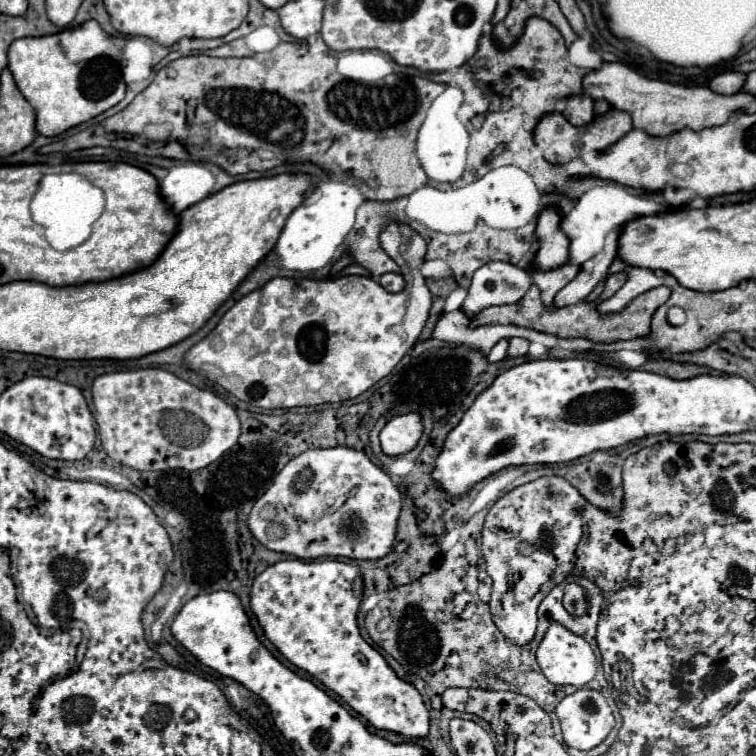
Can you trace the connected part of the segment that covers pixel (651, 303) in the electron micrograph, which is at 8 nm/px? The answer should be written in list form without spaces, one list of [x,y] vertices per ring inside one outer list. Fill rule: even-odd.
[[[531,285],[529,293],[517,303],[517,305],[495,305],[495,307],[485,307],[481,313],[477,313],[469,327],[479,327],[479,325],[521,325],[521,327],[529,327],[541,333],[549,333],[549,335],[557,335],[563,339],[571,339],[571,337],[583,337],[589,339],[593,343],[615,343],[615,341],[623,341],[623,339],[637,339],[637,337],[645,337],[651,333],[651,317],[653,313],[667,301],[669,297],[669,289],[667,287],[657,287],[651,291],[641,293],[639,297],[635,297],[623,311],[619,313],[599,313],[597,311],[597,301],[589,303],[589,301],[579,301],[575,305],[567,305],[561,307],[557,311],[547,311],[541,303],[539,297],[539,289],[537,285]]]

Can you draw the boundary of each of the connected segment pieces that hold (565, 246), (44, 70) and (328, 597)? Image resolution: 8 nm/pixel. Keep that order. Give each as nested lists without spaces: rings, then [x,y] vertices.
[[[545,209],[539,215],[535,233],[539,239],[535,265],[539,269],[555,269],[569,259],[569,241],[565,241],[565,235],[557,229],[557,221],[561,221],[561,215],[555,209]]]
[[[85,21],[55,35],[13,41],[9,47],[9,71],[37,113],[37,133],[45,137],[58,136],[117,105],[125,97],[119,57],[121,49],[115,47],[113,39],[97,21]]]
[[[335,558],[312,561],[291,559],[267,567],[251,587],[251,609],[265,631],[265,637],[299,669],[311,673],[325,687],[333,689],[353,711],[365,717],[375,729],[387,729],[405,737],[425,737],[429,733],[429,711],[419,691],[397,677],[385,657],[373,649],[359,633],[357,609],[363,595],[363,577],[359,567]]]

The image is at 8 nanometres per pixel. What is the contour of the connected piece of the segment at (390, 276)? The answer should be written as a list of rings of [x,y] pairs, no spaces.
[[[385,273],[385,275],[379,277],[379,283],[391,293],[397,293],[397,291],[401,291],[405,287],[405,281],[403,281],[401,273]]]

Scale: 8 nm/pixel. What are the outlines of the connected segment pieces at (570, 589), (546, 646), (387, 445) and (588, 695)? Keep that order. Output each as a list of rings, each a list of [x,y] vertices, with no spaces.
[[[569,583],[567,589],[565,589],[565,597],[563,597],[563,605],[569,613],[573,615],[583,615],[585,609],[587,609],[587,599],[585,599],[585,593],[579,585],[575,583]]]
[[[553,621],[549,625],[543,641],[539,643],[539,647],[535,651],[535,657],[537,657],[537,663],[543,671],[543,675],[555,685],[583,687],[595,677],[595,671],[597,671],[597,659],[595,659],[591,645],[583,637],[571,633],[567,627],[563,627],[557,621]]]
[[[407,413],[391,419],[381,431],[381,447],[383,453],[395,457],[411,451],[419,437],[423,435],[423,425],[419,413]]]
[[[579,689],[579,691],[567,695],[557,705],[555,713],[561,721],[565,745],[575,747],[575,749],[583,749],[583,751],[597,747],[609,735],[609,731],[615,727],[615,717],[611,713],[611,707],[607,705],[605,697],[599,691],[593,691],[593,689]]]

